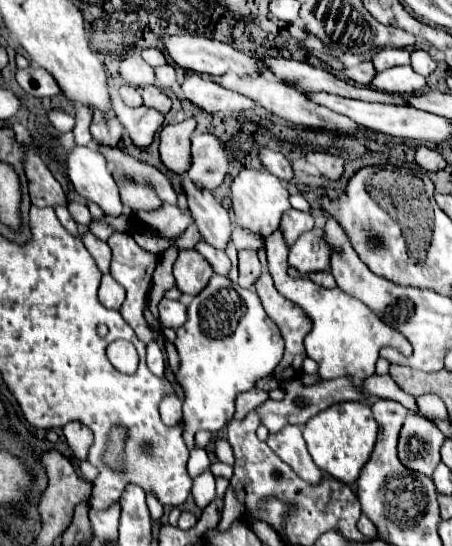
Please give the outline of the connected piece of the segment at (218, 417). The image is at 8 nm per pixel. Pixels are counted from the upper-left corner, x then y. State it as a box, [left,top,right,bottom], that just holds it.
[174,275,284,477]

